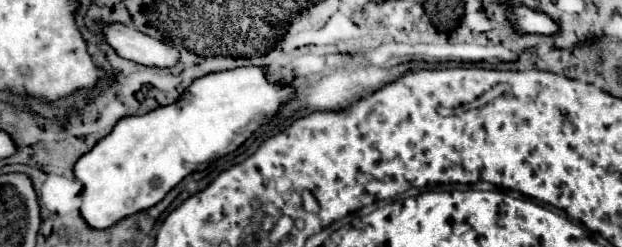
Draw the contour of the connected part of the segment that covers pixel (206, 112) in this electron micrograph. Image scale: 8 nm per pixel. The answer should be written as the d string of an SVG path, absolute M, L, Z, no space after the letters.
M241 66L225 72L215 72L207 74L199 80L195 80L185 94L163 108L155 108L153 112L145 116L127 116L117 122L113 132L99 140L93 150L83 154L75 168L73 174L77 180L83 184L83 204L79 208L81 218L87 222L87 226L105 230L115 226L119 220L133 216L141 210L147 210L161 202L165 194L175 188L187 174L195 172L189 170L189 164L201 172L209 164L213 164L217 158L231 154L237 150L259 126L271 122L275 114L291 100L295 98L295 88L293 88L295 72L287 70L279 82L271 82L267 76L265 66Z

